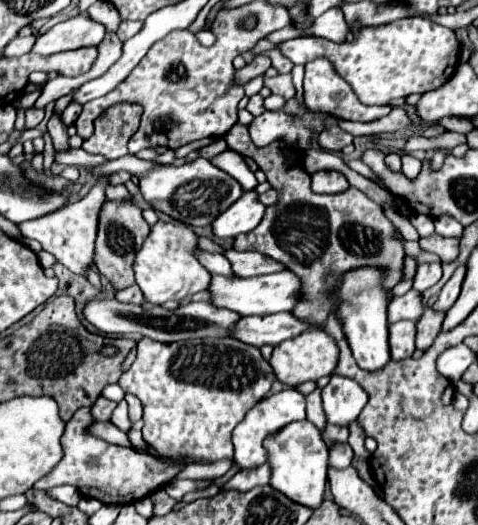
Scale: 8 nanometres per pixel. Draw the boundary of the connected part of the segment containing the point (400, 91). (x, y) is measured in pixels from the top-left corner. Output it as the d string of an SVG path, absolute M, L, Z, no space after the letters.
M418 17L364 27L354 35L354 41L344 43L320 37L296 37L280 43L282 55L296 65L306 65L308 61L326 57L364 105L386 105L396 97L412 93L424 95L442 87L460 63L460 47L462 45L452 29Z

